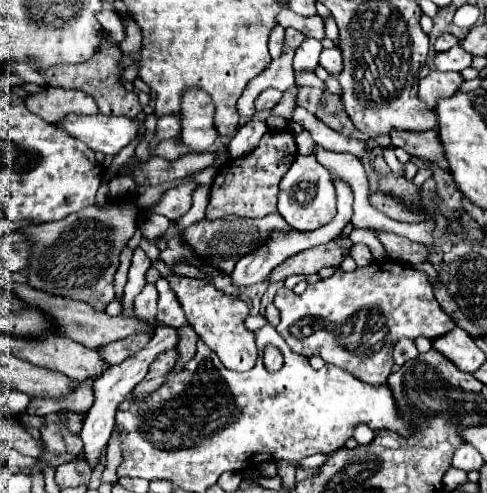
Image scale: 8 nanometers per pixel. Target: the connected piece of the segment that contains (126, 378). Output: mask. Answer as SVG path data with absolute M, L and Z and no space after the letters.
M159 326L155 330L155 336L145 344L145 348L141 348L137 354L133 354L133 358L127 358L125 362L117 364L117 366L111 366L95 384L95 404L91 406L87 418L85 418L85 424L83 424L83 430L81 430L81 440L85 442L85 454L87 454L87 460L89 464L97 464L99 462L99 456L103 454L103 448L107 446L109 442L109 436L113 432L113 424L115 424L115 412L119 408L119 404L127 398L127 394L145 378L145 374L149 372L149 366L153 364L153 358L157 358L157 354L163 354L165 350L171 350L175 348L177 344L177 330L175 328L169 328L169 326Z

